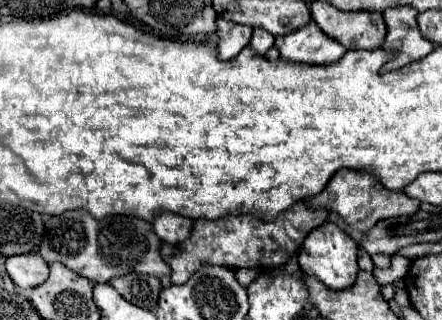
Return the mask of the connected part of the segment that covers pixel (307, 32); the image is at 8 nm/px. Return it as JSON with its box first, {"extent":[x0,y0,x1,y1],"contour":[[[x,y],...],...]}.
{"extent":[276,21,346,65],"contour":[[[314,21],[288,35],[276,37],[276,47],[280,51],[280,57],[310,65],[330,65],[346,53],[344,45],[332,41],[322,29],[318,29]]]}

